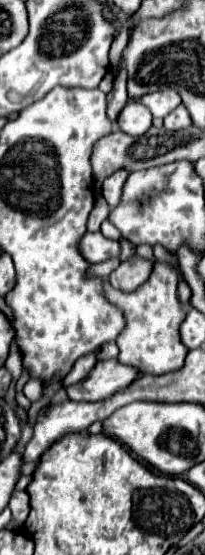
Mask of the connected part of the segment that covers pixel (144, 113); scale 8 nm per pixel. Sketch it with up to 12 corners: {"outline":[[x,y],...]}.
{"outline":[[130,100],[118,126],[130,136],[142,136],[152,126],[152,114]]}

